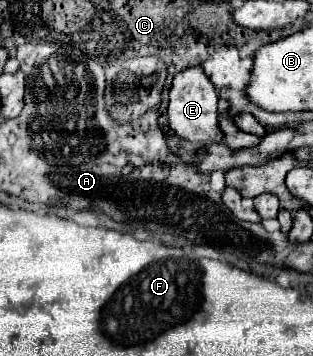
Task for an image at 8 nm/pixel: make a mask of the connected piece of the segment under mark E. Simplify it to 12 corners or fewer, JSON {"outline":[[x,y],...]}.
{"outline":[[201,66],[169,90],[169,126],[197,144],[223,140],[217,90]]}

